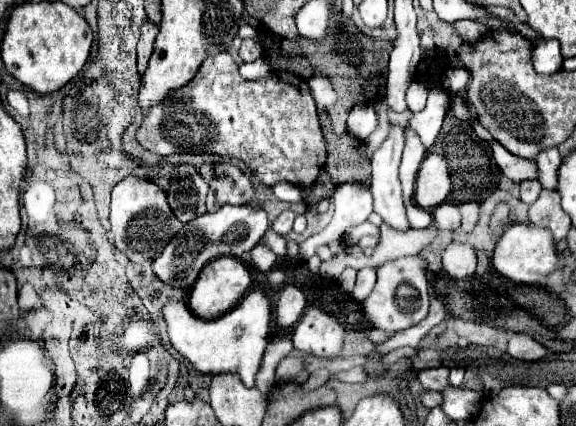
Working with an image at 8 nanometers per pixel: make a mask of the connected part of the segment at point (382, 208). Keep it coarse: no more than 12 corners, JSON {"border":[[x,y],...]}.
{"border":[[387,142],[371,158],[373,210],[407,230],[399,150]]}

